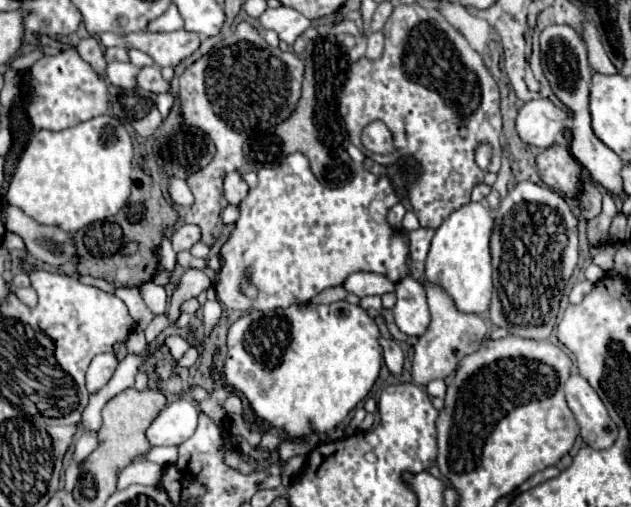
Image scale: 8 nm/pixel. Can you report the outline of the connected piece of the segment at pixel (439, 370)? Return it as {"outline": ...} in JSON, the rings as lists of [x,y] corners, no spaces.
{"outline":[[[426,285],[428,293],[428,305],[432,321],[422,337],[418,337],[418,343],[414,345],[414,361],[412,361],[412,381],[420,387],[428,385],[432,379],[446,379],[462,361],[462,357],[478,351],[480,343],[486,337],[486,325],[478,315],[464,315],[456,311],[452,299],[436,287]]]}

